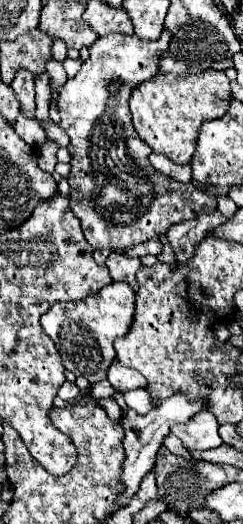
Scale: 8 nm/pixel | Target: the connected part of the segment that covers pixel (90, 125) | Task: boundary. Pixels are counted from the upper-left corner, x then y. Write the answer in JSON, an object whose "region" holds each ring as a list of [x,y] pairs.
{"region":[[[165,28],[163,34],[157,40],[143,40],[123,34],[109,34],[103,38],[97,38],[91,46],[89,60],[81,66],[81,72],[67,80],[67,84],[59,92],[59,114],[61,122],[59,126],[69,134],[71,144],[71,172],[67,176],[71,184],[71,212],[81,220],[83,234],[87,242],[93,248],[109,248],[115,252],[123,252],[127,248],[133,248],[137,244],[143,244],[151,238],[159,238],[167,232],[171,224],[191,220],[203,214],[211,214],[211,210],[217,208],[217,200],[199,190],[193,182],[177,182],[175,178],[169,178],[161,172],[157,172],[151,162],[149,154],[151,148],[139,138],[139,134],[133,128],[131,112],[129,112],[129,94],[131,90],[153,78],[159,72],[161,56],[169,50],[171,32]]]}

